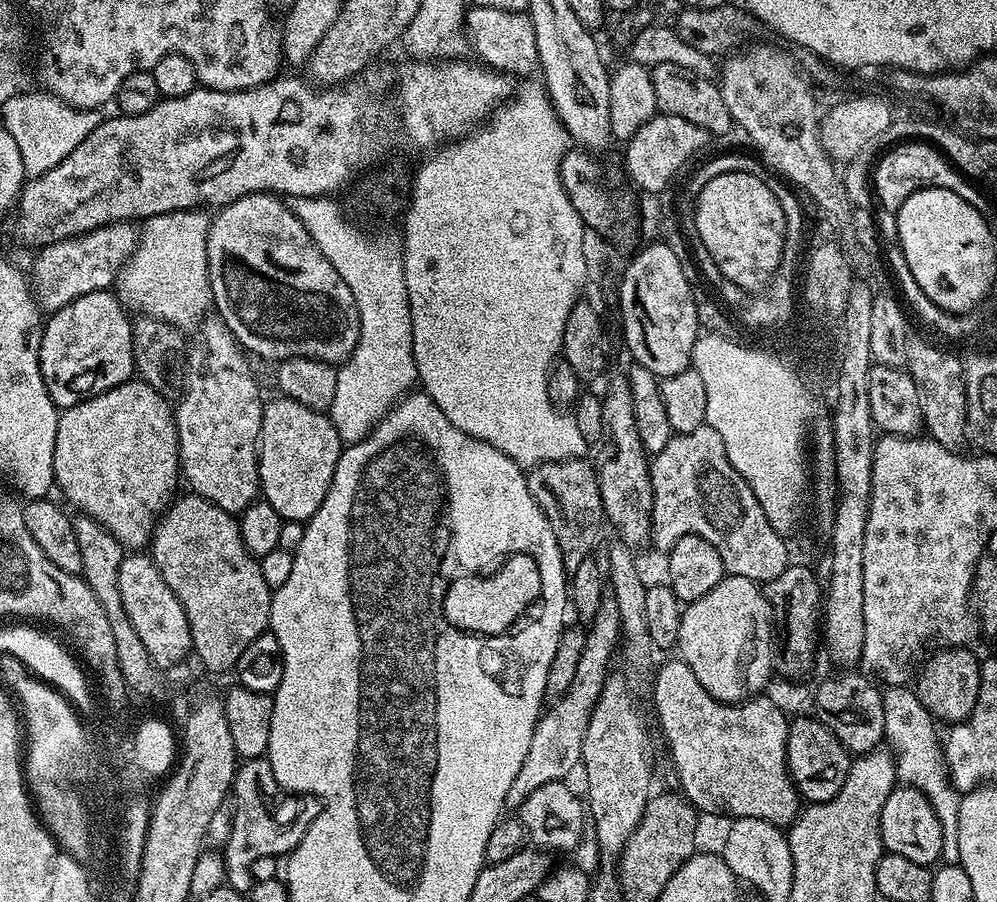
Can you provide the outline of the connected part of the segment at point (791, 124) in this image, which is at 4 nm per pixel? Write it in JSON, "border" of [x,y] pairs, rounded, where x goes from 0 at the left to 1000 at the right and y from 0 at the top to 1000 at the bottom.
{"border":[[[758,52],[731,61],[725,68],[720,92],[728,122],[732,122],[737,141],[743,142],[754,154],[755,162],[762,164],[762,177],[793,205],[806,205],[828,235],[829,247],[845,251],[858,236],[849,211],[842,205],[840,183],[822,161],[822,133],[818,129],[818,111],[810,99],[811,90],[805,83],[802,85],[793,69],[778,54]]]}

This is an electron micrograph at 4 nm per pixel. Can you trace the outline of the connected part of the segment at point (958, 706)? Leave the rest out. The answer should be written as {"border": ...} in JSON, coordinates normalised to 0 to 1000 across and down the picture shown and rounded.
{"border":[[[971,716],[945,718],[942,723],[935,724],[926,736],[922,737],[918,746],[919,772],[935,797],[940,800],[948,798],[948,804],[951,805],[964,803],[977,787],[977,778],[981,778],[984,733],[979,732],[978,725],[973,720],[974,717]]]}

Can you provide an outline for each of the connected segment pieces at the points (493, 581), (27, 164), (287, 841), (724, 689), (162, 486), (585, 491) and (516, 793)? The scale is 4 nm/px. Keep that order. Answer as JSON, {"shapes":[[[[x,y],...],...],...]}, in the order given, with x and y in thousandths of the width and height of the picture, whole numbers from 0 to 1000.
{"shapes":[[[[520,612],[509,618],[495,636],[478,636],[475,639],[460,639],[449,645],[445,655],[444,681],[445,687],[451,690],[464,701],[472,701],[474,704],[501,705],[509,702],[520,688],[520,683],[536,666],[542,662],[543,637],[539,624],[534,616]]],[[[43,100],[24,101],[17,101],[2,118],[2,140],[10,153],[18,157],[18,171],[22,171],[25,192],[41,192],[58,184],[58,180],[62,180],[62,175],[66,175],[74,162],[81,160],[100,139],[102,129],[99,123],[90,120],[72,120],[64,111]]],[[[268,840],[245,843],[238,850],[237,863],[233,866],[232,881],[235,884],[233,919],[229,935],[224,937],[223,949],[233,949],[233,962],[244,962],[246,966],[254,961],[253,957],[256,953],[265,953],[268,949],[284,950],[292,946],[323,895],[318,884],[312,880],[306,881],[305,897],[293,914],[297,900],[285,892],[286,875],[282,874],[279,863],[275,863],[275,854]]],[[[727,637],[725,643],[720,645],[720,650],[716,650],[716,654],[712,654],[712,659],[704,659],[704,663],[693,666],[683,677],[682,690],[680,693],[680,705],[682,701],[682,723],[681,726],[690,735],[692,743],[696,743],[696,752],[700,752],[700,756],[710,768],[722,776],[725,780],[740,780],[751,775],[752,769],[762,769],[767,766],[766,762],[770,758],[770,748],[776,745],[776,705],[774,710],[774,674],[769,661],[766,660],[763,649],[759,644],[752,641],[744,641],[743,639]]],[[[133,419],[127,421],[125,426],[114,428],[110,432],[106,432],[102,437],[92,439],[88,443],[83,443],[81,448],[75,448],[60,457],[60,467],[58,468],[58,481],[54,486],[54,533],[55,540],[60,541],[60,545],[76,562],[77,569],[89,572],[98,578],[103,585],[108,588],[110,592],[123,603],[125,609],[140,610],[140,608],[149,602],[153,590],[156,589],[157,580],[161,572],[164,571],[170,559],[173,558],[178,549],[177,535],[182,535],[183,520],[181,517],[181,487],[177,480],[177,463],[175,452],[170,445],[164,442],[162,437],[158,437],[158,432],[154,432],[154,428],[150,428],[144,421]]],[[[589,509],[548,512],[539,514],[529,524],[532,548],[552,579],[552,588],[556,588],[556,596],[560,596],[564,610],[566,630],[572,636],[580,632],[586,620],[595,615],[594,606],[602,594],[602,580],[605,582],[608,576],[603,567],[605,557],[599,520],[590,513]]],[[[612,659],[607,660],[602,667],[602,674],[598,682],[593,684],[594,697],[587,700],[584,705],[584,717],[580,729],[580,741],[577,744],[576,754],[572,757],[572,763],[553,782],[554,786],[547,788],[542,795],[536,809],[536,818],[532,818],[532,831],[528,831],[528,845],[524,845],[524,854],[516,858],[516,867],[512,867],[509,890],[521,894],[526,886],[534,880],[538,874],[556,866],[565,866],[570,863],[574,855],[579,855],[583,846],[584,823],[588,818],[588,805],[592,805],[592,792],[596,792],[596,783],[604,769],[608,755],[611,753],[610,739],[614,736],[614,726],[620,723],[620,711],[623,708],[622,682],[618,664]]]]}

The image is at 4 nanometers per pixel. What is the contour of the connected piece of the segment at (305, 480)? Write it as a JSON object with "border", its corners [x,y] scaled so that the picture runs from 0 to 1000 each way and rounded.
{"border":[[[288,439],[269,443],[261,478],[261,545],[279,565],[282,574],[308,579],[323,561],[333,538],[335,521],[343,500],[339,477],[324,457],[316,457]]]}

